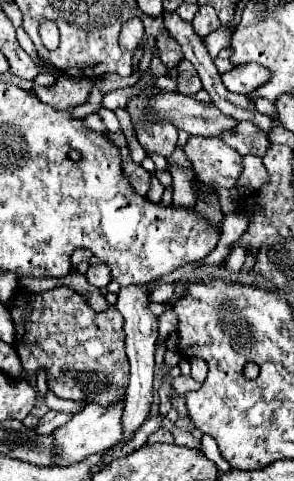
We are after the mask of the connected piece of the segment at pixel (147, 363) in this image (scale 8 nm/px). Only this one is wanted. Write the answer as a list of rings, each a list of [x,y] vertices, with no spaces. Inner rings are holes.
[[[131,284],[123,286],[119,290],[119,300],[115,308],[123,314],[125,318],[125,334],[127,334],[127,358],[131,364],[131,380],[127,386],[127,396],[125,396],[125,414],[123,414],[123,442],[129,442],[137,428],[149,418],[151,414],[151,404],[153,404],[153,381],[155,372],[155,340],[159,336],[159,322],[157,316],[151,314],[149,310],[149,300],[147,300],[147,286],[145,284]]]

